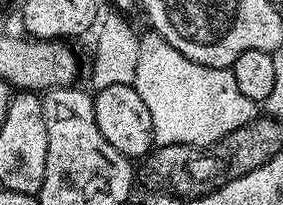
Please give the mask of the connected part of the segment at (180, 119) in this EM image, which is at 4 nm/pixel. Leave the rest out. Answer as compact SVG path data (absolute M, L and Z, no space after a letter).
M158 34L143 36L139 41L133 86L153 118L155 144L215 144L225 134L256 119L256 101L245 98L230 68L201 66L185 54L173 50Z

